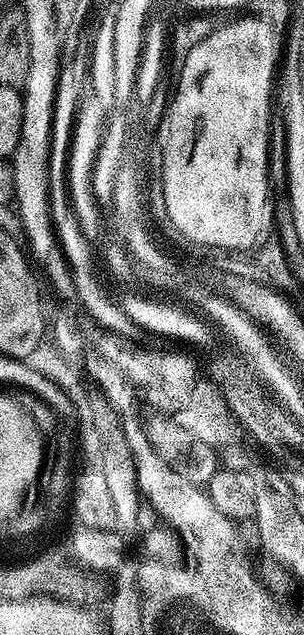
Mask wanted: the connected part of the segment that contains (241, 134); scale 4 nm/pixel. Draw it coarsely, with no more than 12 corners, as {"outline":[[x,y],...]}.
{"outline":[[214,28],[167,105],[162,183],[187,239],[246,250],[271,209],[277,37]]}

